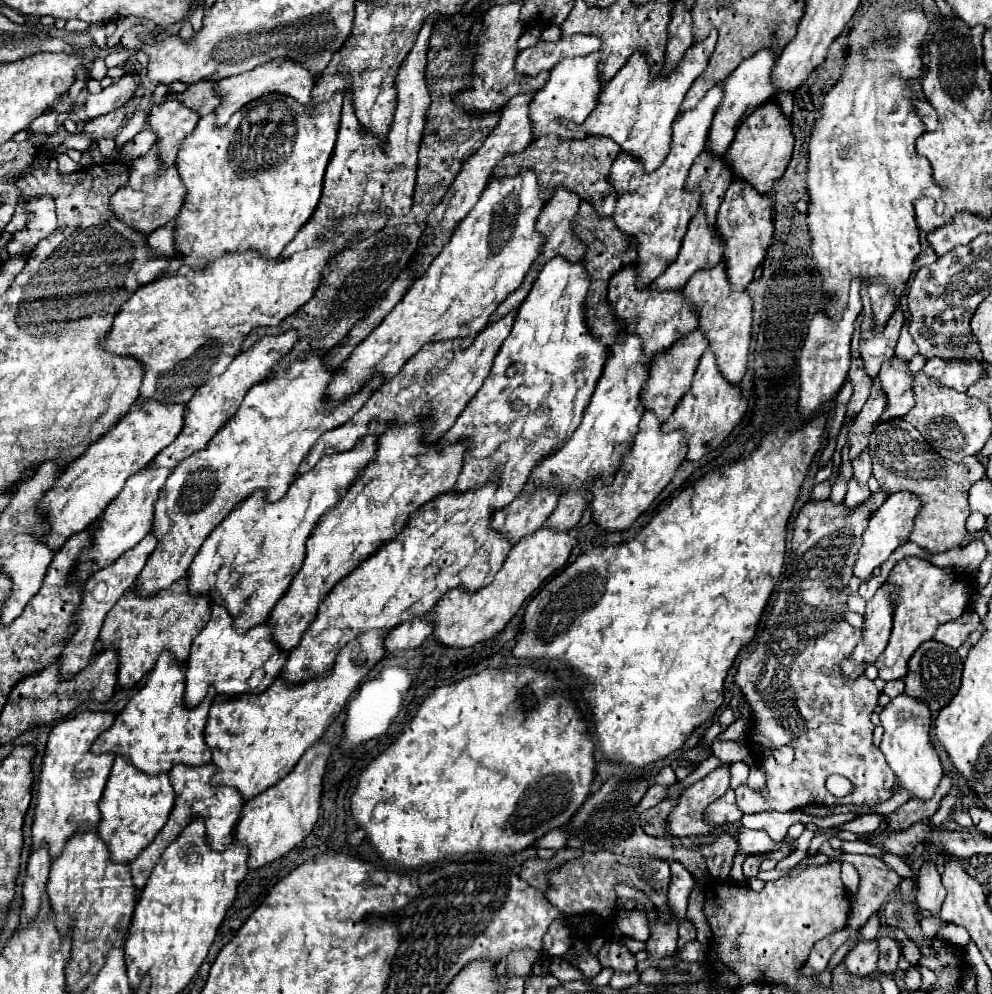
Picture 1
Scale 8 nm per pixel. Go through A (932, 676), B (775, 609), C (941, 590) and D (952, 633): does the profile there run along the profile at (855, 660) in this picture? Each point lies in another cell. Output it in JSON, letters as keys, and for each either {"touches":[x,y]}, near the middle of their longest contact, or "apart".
{"A":"apart","B":{"touches":[848,657]},"C":{"touches":[892,617]},"D":"apart"}

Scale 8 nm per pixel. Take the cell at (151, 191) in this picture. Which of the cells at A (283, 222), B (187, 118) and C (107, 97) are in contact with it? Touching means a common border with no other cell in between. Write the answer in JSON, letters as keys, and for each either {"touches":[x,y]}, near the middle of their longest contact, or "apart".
{"A":{"touches":[185,190]},"B":{"touches":[160,161]},"C":"apart"}

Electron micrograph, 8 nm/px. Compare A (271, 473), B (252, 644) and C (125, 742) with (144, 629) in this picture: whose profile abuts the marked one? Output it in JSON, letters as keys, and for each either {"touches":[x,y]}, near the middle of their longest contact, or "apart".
{"A":{"touches":[156,593]},"B":{"touches":[198,633]},"C":{"touches":[159,658]}}

